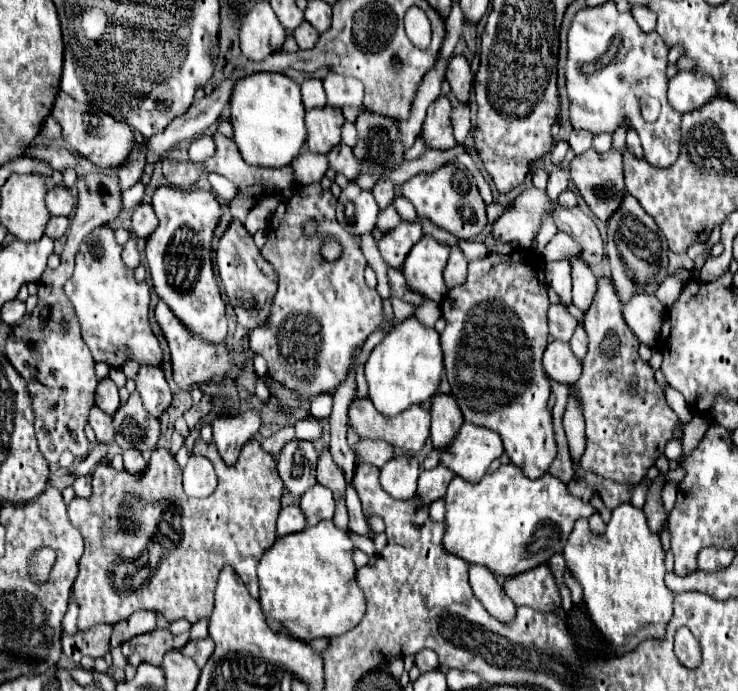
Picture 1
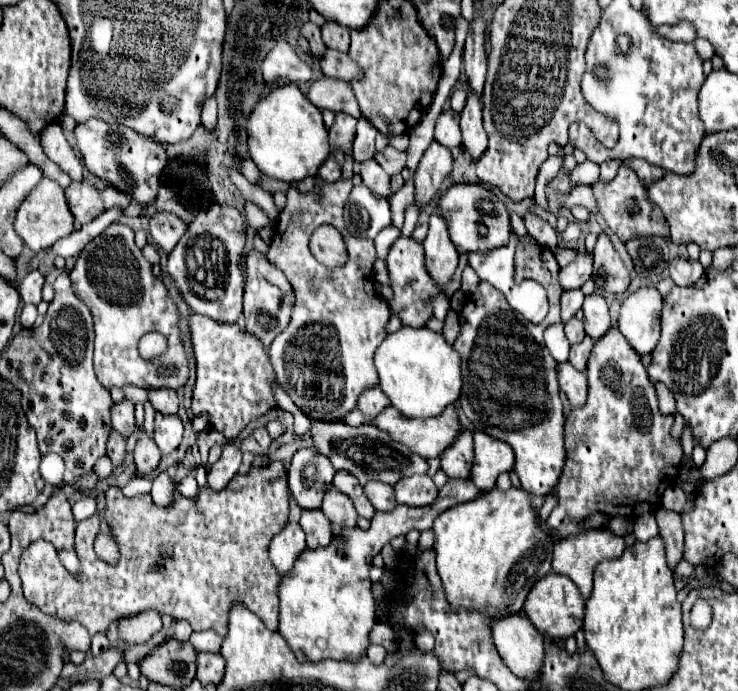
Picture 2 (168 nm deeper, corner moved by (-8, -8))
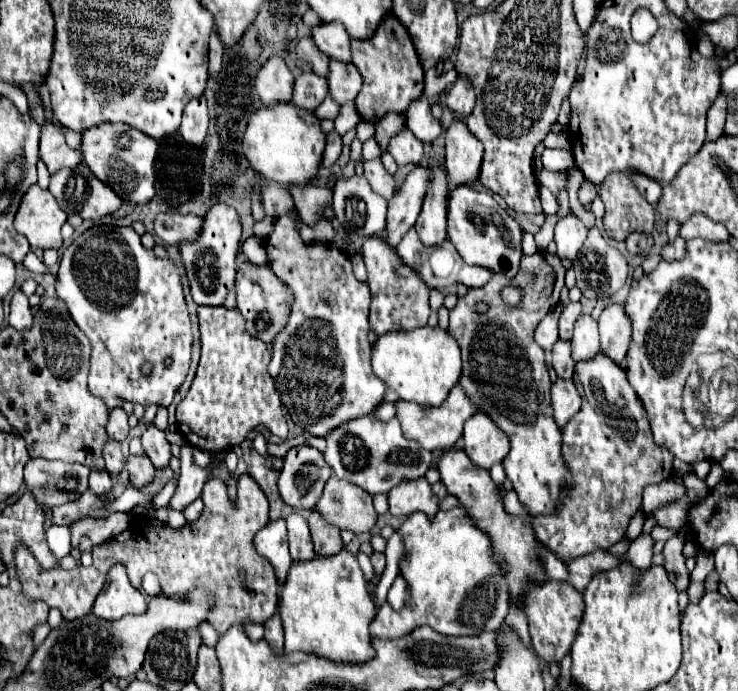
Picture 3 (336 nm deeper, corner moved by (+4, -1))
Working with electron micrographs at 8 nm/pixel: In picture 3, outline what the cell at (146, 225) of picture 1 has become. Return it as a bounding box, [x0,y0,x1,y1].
[154,213,200,245]

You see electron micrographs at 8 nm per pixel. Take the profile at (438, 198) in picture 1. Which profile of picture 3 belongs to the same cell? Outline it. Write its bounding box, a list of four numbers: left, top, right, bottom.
[448,185,522,277]

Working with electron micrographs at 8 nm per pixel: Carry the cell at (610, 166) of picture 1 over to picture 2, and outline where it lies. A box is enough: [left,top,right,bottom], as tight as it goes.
[592,166,668,240]

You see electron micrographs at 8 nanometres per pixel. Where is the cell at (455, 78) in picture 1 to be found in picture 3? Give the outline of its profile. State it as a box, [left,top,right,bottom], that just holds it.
[446,119,482,185]

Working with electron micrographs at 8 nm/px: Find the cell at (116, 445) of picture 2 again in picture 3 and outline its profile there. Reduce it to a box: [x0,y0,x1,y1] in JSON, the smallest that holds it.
[102,439,124,473]

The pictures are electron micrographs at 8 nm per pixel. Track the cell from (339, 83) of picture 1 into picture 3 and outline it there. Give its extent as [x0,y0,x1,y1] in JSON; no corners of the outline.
[292,73,328,111]

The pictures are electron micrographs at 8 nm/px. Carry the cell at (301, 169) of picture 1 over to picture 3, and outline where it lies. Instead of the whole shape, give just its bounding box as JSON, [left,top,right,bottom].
[322,131,342,167]

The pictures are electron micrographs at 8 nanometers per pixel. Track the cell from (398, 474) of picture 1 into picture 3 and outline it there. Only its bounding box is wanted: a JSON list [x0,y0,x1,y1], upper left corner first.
[388,477,438,517]

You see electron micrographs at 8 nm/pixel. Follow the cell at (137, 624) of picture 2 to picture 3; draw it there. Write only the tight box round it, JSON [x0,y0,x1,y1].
[94,565,146,621]

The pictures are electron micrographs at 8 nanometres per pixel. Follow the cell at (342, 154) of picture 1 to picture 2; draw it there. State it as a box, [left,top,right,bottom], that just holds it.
[362,158,390,198]

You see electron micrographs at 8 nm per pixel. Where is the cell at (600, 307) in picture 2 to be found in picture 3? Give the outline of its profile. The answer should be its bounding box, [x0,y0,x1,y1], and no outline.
[572,315,600,359]

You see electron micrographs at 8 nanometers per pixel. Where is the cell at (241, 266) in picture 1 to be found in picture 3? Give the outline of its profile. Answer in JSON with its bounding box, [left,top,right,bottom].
[236,261,292,345]

